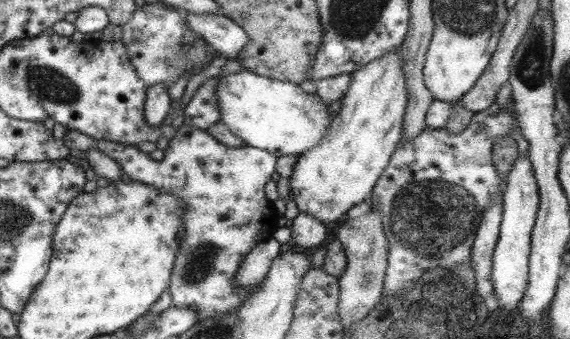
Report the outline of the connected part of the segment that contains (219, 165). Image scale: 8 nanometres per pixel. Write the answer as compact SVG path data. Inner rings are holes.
M184 123L174 130L159 161L137 148L94 140L75 130L67 130L62 143L68 149L76 148L84 152L94 145L98 151L116 161L130 180L170 193L184 201L178 248L174 252L174 264L168 276L172 307L193 308L197 323L235 310L250 293L255 292L260 282L248 289L238 289L232 277L252 247L271 238L279 222L273 213L272 202L264 197L264 184L275 172L277 156L246 145L226 146L204 130Z

